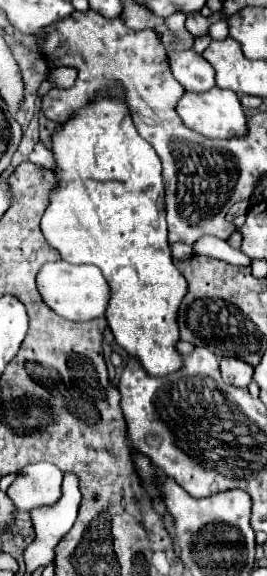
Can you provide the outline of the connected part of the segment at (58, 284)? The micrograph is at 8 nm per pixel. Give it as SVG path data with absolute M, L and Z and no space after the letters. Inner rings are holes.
M65 261L47 263L37 275L37 287L43 301L61 317L69 321L91 321L105 317L111 299L111 287L103 273L93 265L71 265Z

